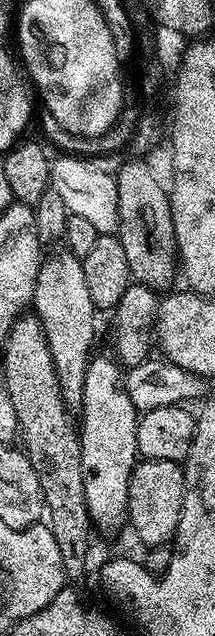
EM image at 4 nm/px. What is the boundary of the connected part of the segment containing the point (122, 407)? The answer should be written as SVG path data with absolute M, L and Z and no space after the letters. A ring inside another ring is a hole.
M93 354L84 374L84 410L78 423L82 449L82 477L86 485L86 505L92 526L98 532L112 535L126 523L128 486L132 468L138 462L134 401L124 388L122 368L111 354Z

